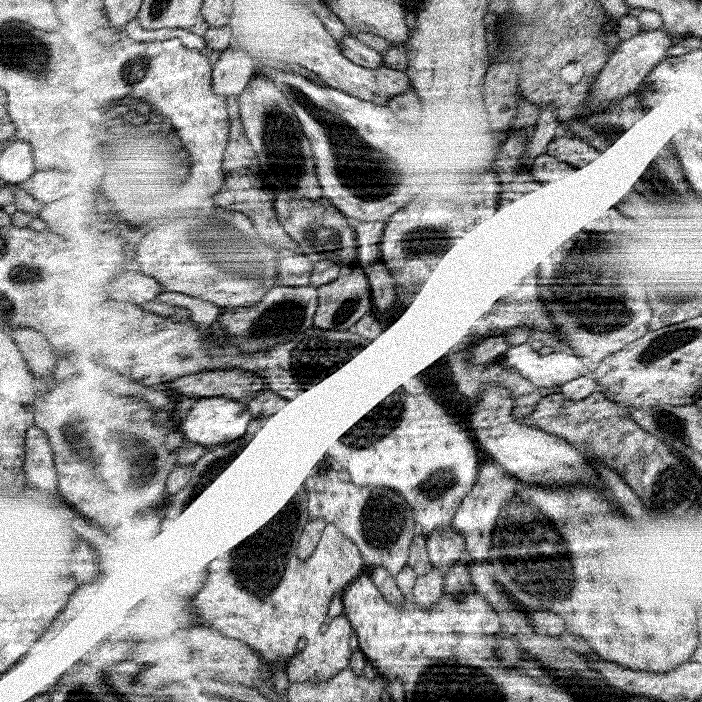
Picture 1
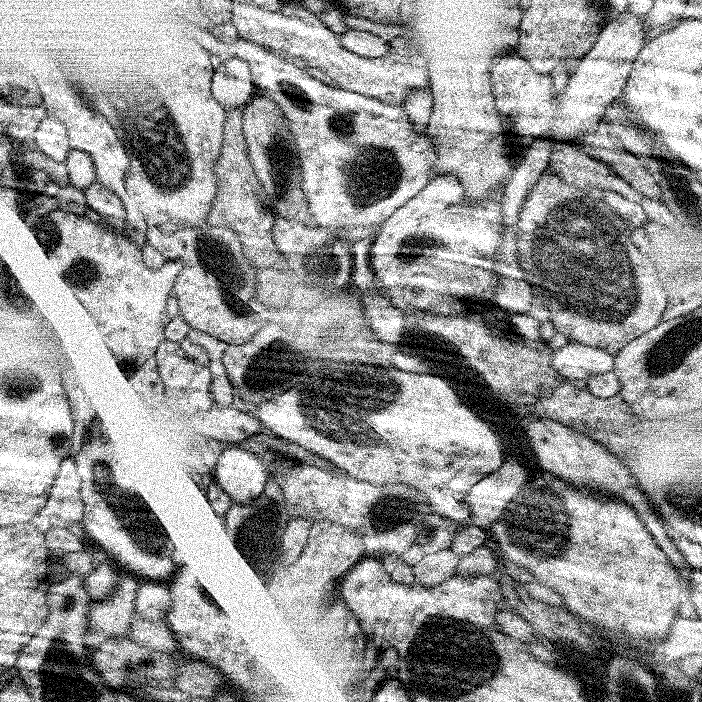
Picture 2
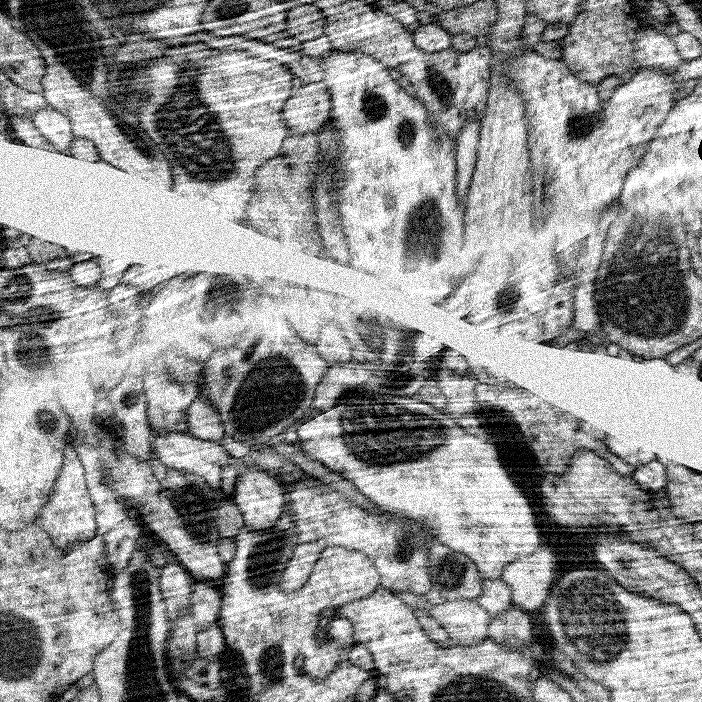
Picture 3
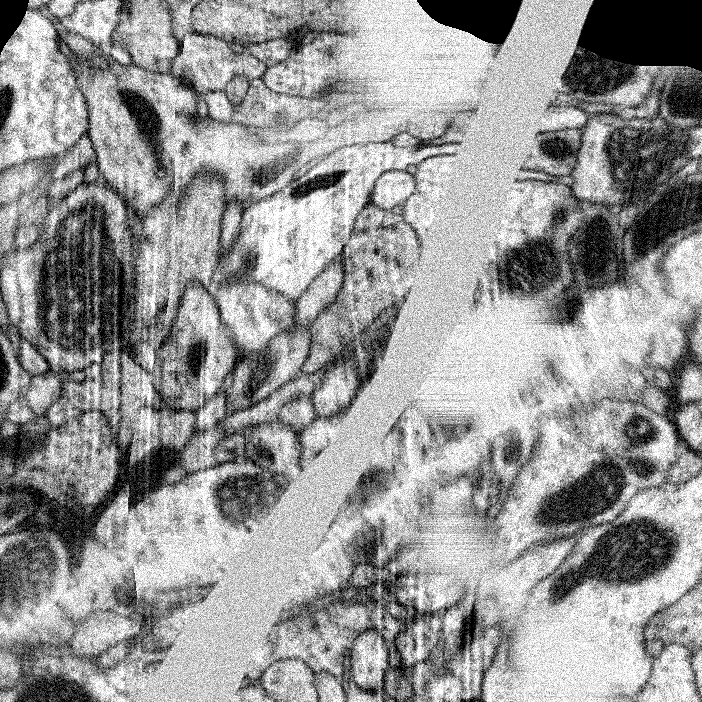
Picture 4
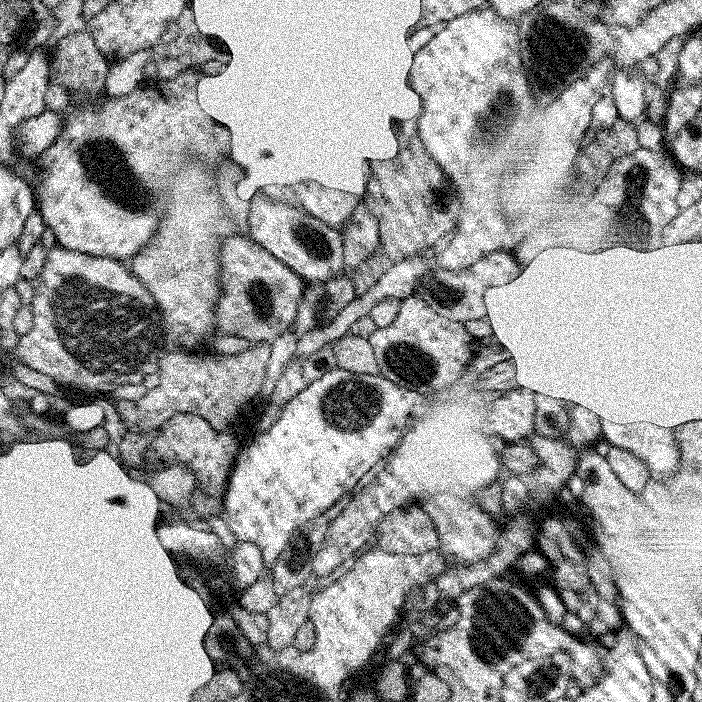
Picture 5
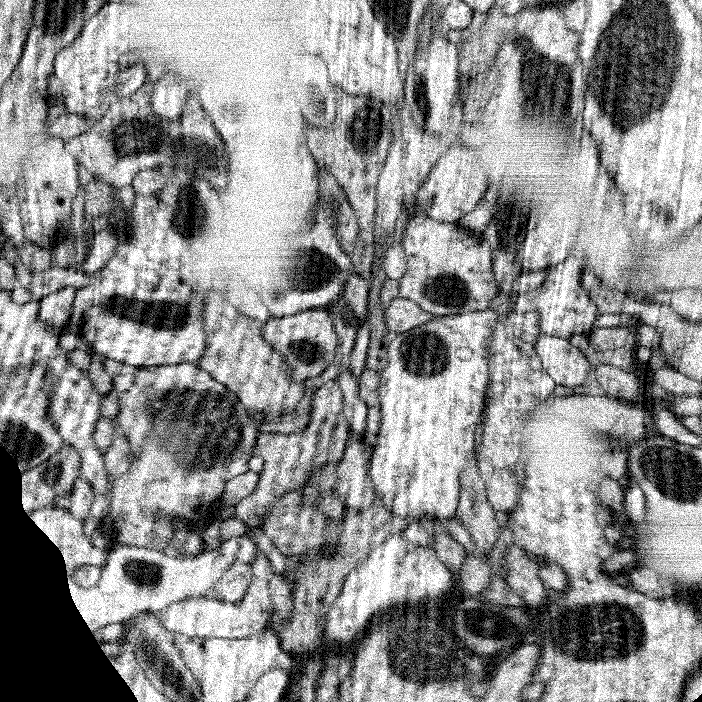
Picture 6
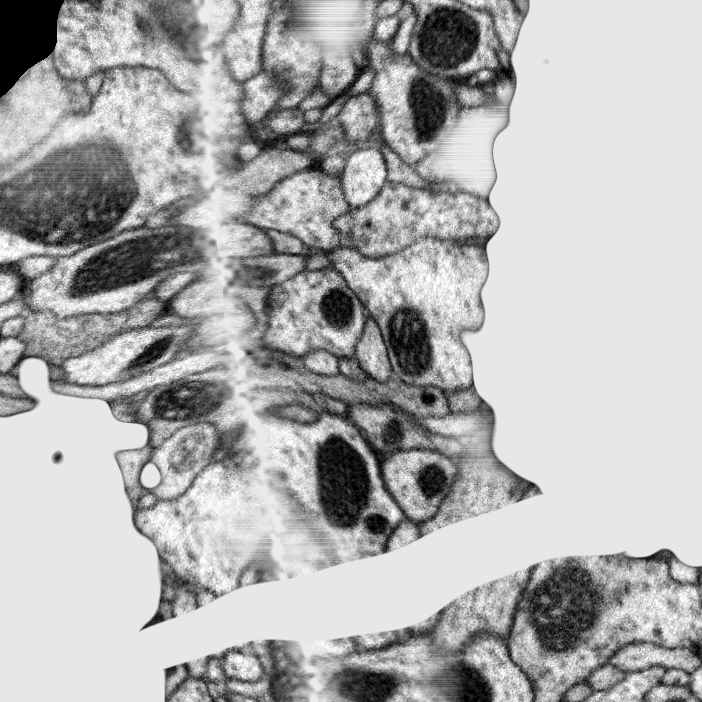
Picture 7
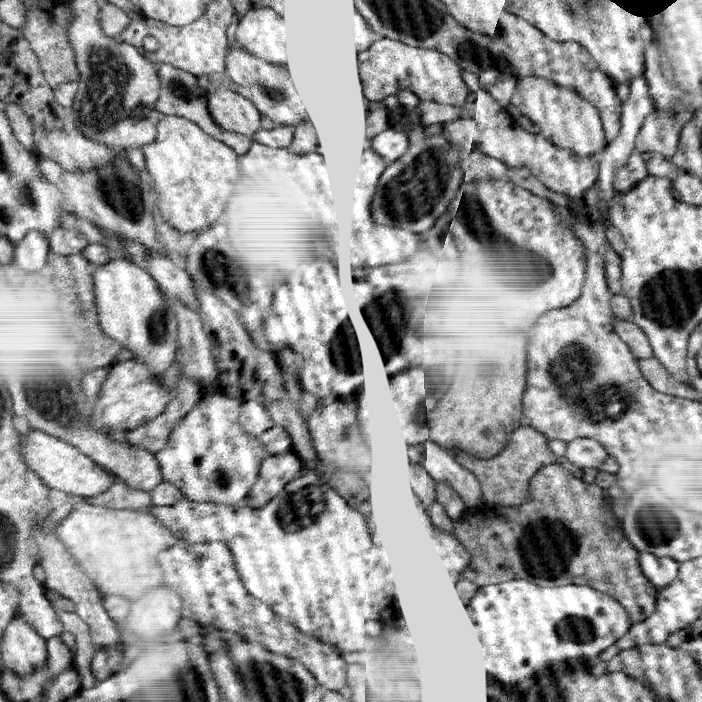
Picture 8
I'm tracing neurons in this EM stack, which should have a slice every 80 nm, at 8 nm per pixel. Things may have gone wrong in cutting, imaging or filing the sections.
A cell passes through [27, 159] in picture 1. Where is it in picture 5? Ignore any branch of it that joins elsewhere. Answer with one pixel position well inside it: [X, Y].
[627, 90]

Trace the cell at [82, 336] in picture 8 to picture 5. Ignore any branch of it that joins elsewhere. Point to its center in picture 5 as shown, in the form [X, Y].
[593, 161]

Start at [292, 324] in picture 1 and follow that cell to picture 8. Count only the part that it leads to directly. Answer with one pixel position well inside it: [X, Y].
[213, 463]

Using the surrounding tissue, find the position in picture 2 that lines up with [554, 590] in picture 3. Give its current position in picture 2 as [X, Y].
[506, 511]

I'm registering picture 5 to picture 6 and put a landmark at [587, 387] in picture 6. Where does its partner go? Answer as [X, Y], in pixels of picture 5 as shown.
[487, 500]

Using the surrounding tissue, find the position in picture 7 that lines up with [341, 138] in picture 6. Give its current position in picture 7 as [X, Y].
[212, 417]

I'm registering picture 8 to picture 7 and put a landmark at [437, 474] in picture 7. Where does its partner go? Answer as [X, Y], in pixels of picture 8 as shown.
[436, 388]

